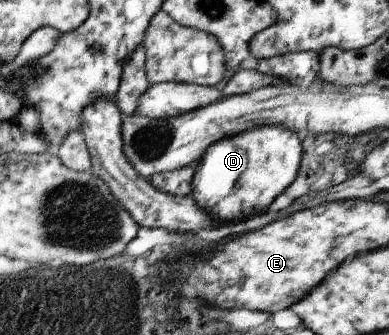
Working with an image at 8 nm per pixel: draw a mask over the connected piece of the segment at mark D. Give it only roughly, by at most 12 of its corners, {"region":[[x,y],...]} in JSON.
{"region":[[263,126],[211,144],[190,196],[221,225],[261,215],[302,141]]}

